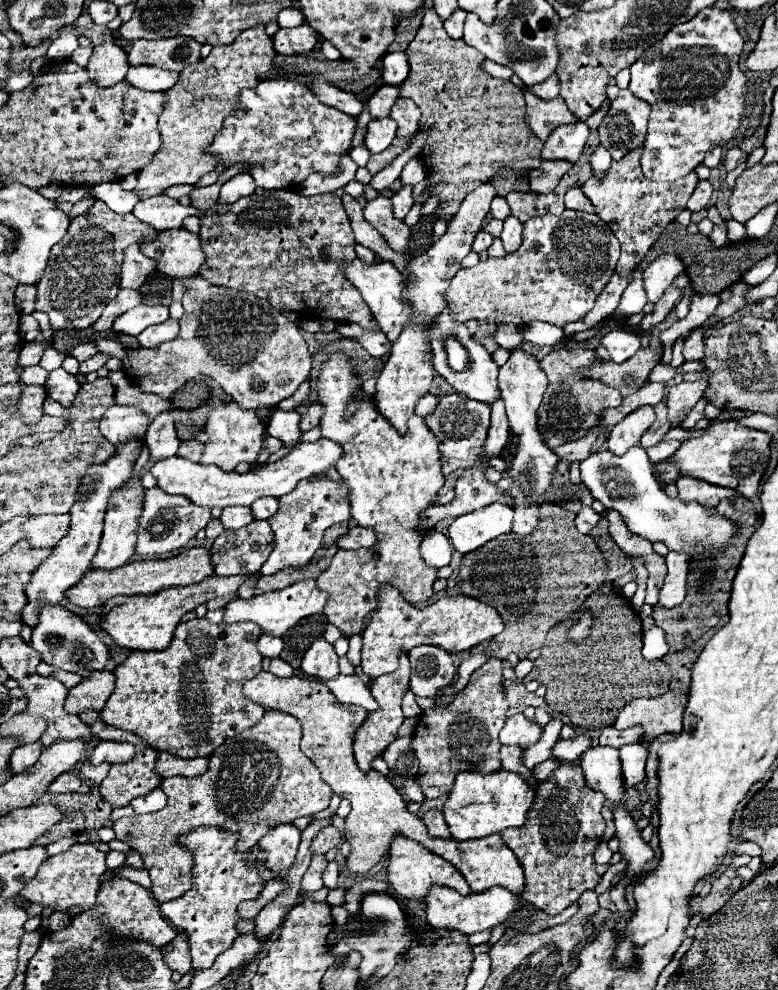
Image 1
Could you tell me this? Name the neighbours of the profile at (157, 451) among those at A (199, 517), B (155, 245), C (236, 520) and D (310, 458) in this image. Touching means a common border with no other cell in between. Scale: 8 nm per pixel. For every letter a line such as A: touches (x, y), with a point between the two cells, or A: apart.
A: apart
B: apart
C: apart
D: touches (163, 459)

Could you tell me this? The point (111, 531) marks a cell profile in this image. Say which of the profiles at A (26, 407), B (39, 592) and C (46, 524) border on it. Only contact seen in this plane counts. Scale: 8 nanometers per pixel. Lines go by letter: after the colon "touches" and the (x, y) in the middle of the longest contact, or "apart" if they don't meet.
A: apart
B: touches (103, 520)
C: apart

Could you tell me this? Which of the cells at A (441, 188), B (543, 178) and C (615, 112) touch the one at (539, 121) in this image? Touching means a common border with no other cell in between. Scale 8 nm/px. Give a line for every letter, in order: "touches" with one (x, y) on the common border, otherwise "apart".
A: touches (525, 119)
B: apart
C: apart

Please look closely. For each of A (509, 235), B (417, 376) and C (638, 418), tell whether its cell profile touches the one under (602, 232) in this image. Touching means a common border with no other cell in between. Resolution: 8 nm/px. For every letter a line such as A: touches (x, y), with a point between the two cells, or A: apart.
A: touches (521, 240)
B: touches (449, 285)
C: apart

